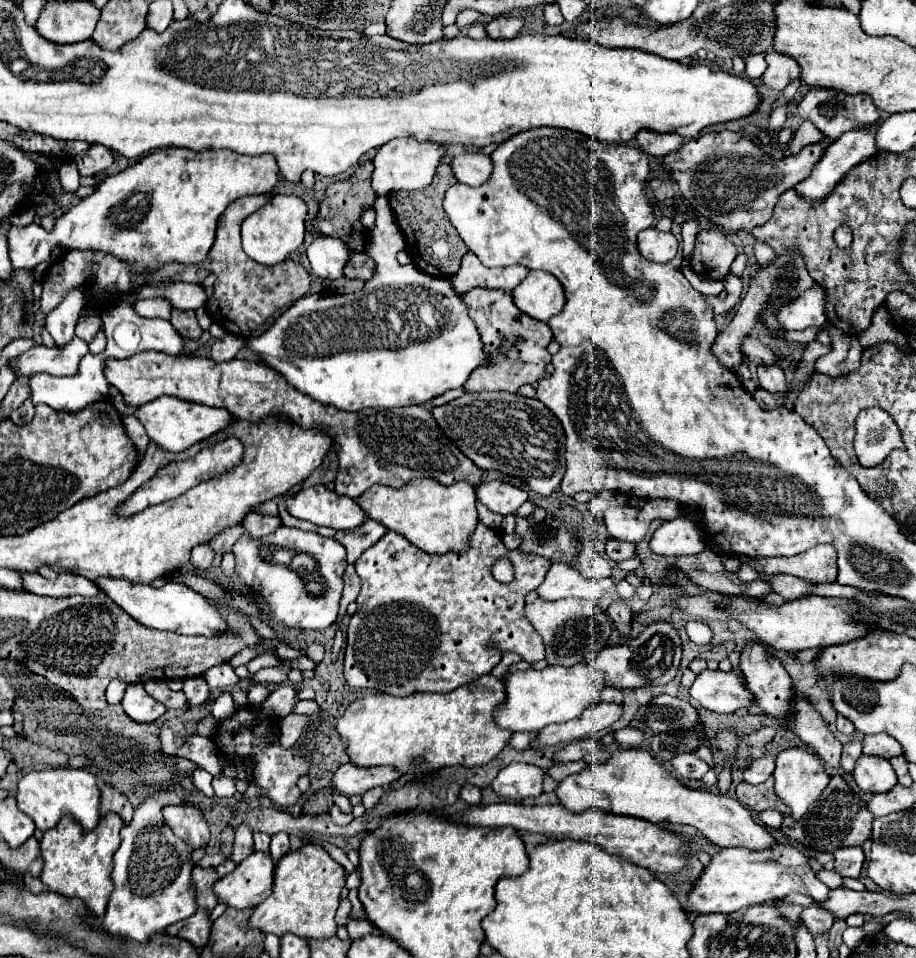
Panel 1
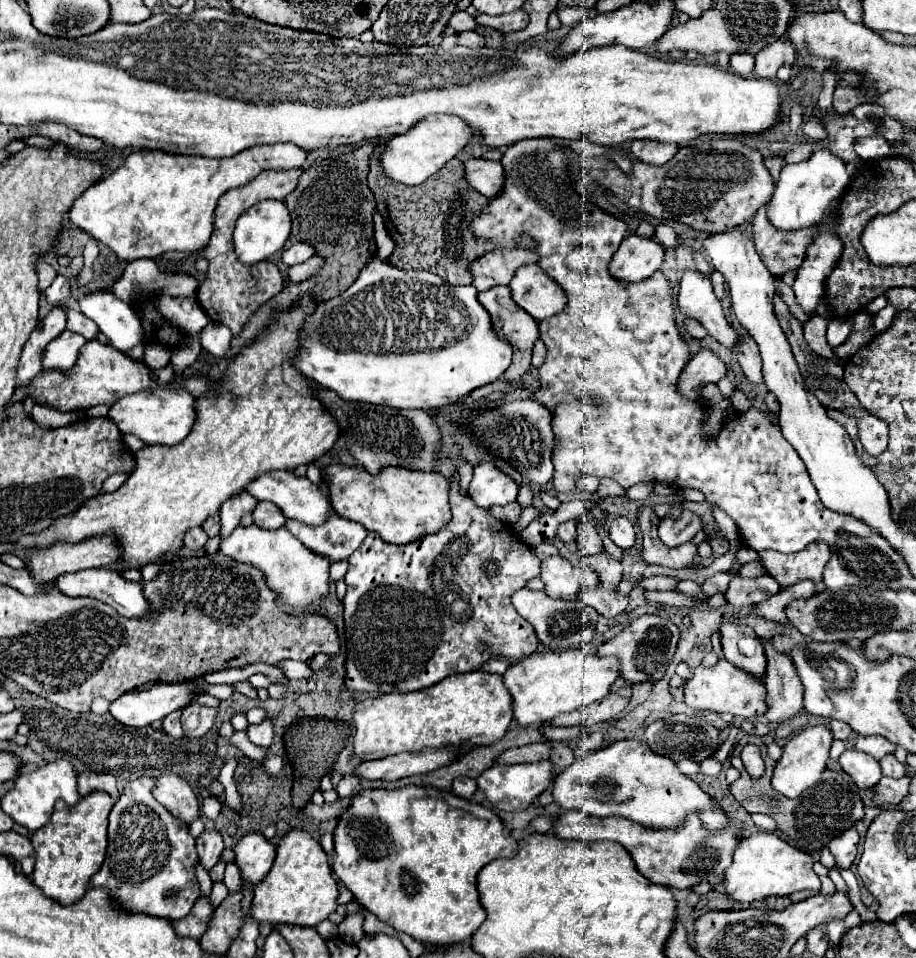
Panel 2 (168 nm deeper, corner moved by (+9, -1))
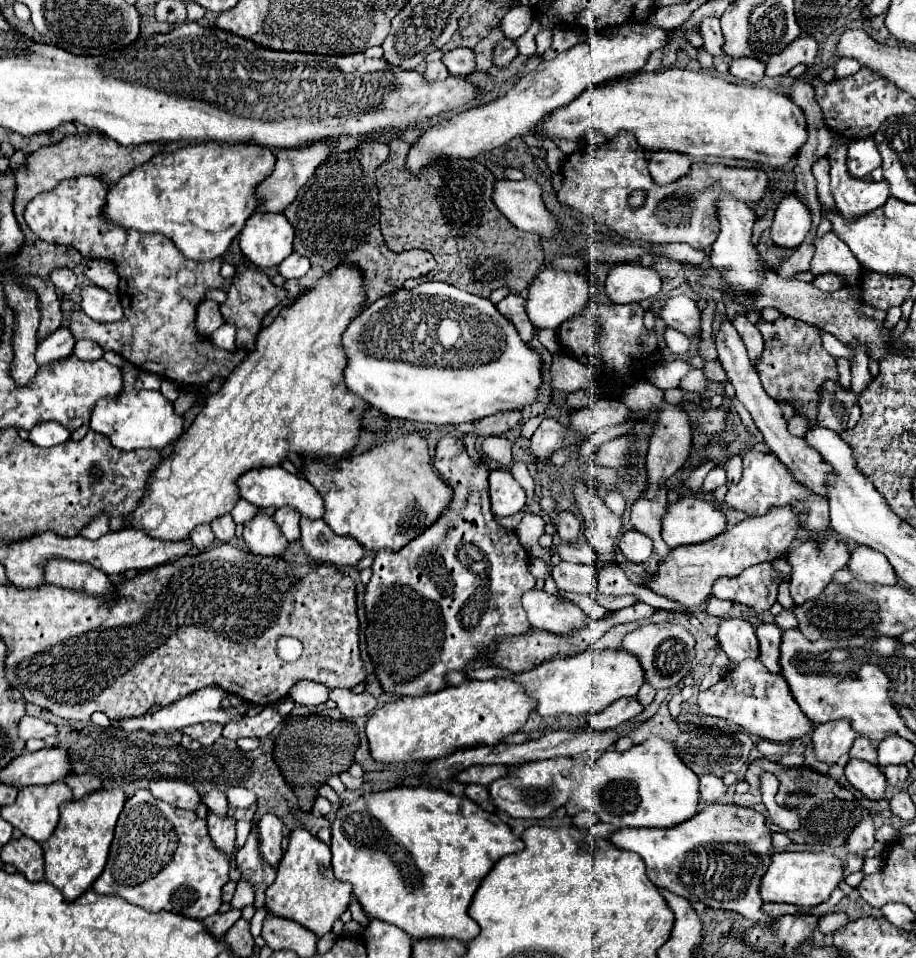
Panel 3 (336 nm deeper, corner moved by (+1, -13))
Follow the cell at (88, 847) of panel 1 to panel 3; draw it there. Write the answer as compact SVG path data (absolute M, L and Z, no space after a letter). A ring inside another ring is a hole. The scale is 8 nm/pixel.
M98 790L96 794L88 794L82 800L72 800L60 806L58 828L46 842L42 842L42 850L46 860L44 880L56 886L64 900L78 900L102 874L124 800L126 798L122 790Z

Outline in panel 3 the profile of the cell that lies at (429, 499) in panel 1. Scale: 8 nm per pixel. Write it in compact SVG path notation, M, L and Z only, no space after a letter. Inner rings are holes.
M400 436L392 442L382 442L370 452L364 452L354 458L326 458L326 460L308 460L304 462L306 480L320 492L324 498L324 522L336 532L356 538L366 550L400 550L426 528L430 528L450 506L452 488L438 478L430 466L428 444L420 436Z

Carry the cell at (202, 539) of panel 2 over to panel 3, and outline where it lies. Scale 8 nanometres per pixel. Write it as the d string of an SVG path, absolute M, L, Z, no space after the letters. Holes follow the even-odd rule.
M198 526L198 528L194 530L194 534L190 536L190 542L192 542L194 548L206 550L206 548L214 542L214 534L212 534L210 526Z

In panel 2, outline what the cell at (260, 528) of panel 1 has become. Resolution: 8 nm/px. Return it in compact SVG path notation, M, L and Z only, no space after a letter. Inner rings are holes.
M258 502L256 510L254 510L254 524L256 526L262 526L266 530L276 530L276 528L282 528L284 522L286 522L286 518L276 504Z

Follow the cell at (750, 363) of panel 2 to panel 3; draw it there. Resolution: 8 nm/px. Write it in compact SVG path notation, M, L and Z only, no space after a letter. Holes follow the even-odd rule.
M738 314L734 318L734 328L738 330L738 334L746 346L752 366L756 366L756 362L762 358L762 352L764 352L764 338L762 338L760 330L756 326L752 326L744 314Z

